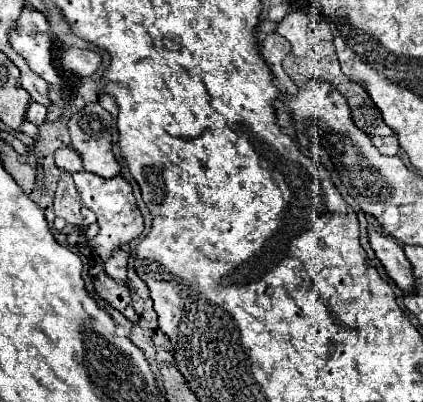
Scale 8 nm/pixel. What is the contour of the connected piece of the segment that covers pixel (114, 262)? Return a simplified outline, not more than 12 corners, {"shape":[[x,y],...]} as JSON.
{"shape":[[116,250],[108,262],[104,272],[114,280],[126,280],[126,260],[124,250]]}

